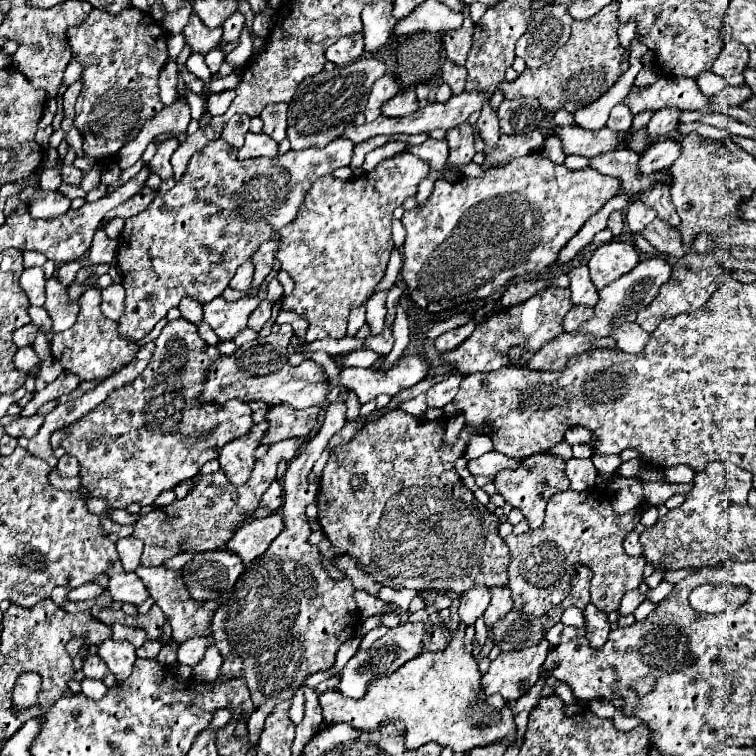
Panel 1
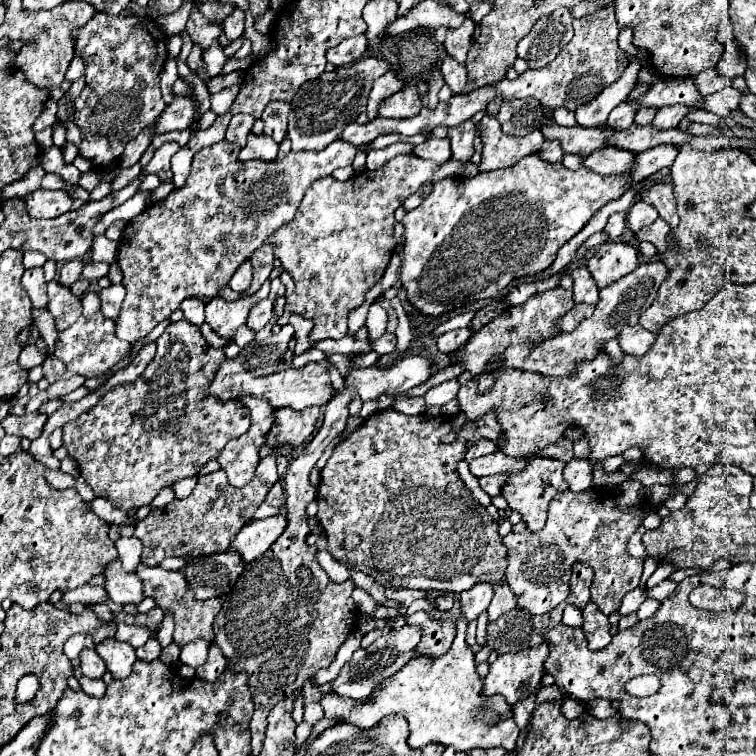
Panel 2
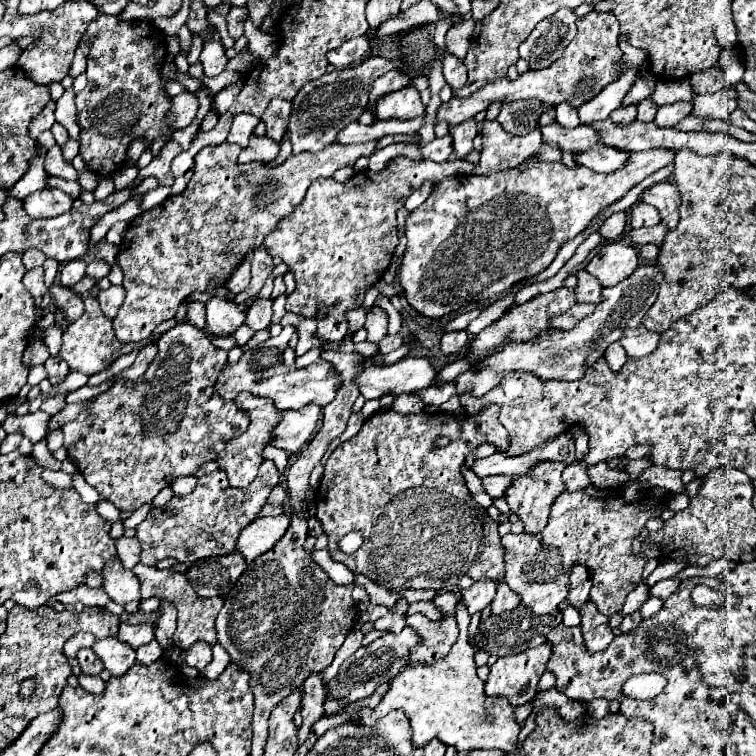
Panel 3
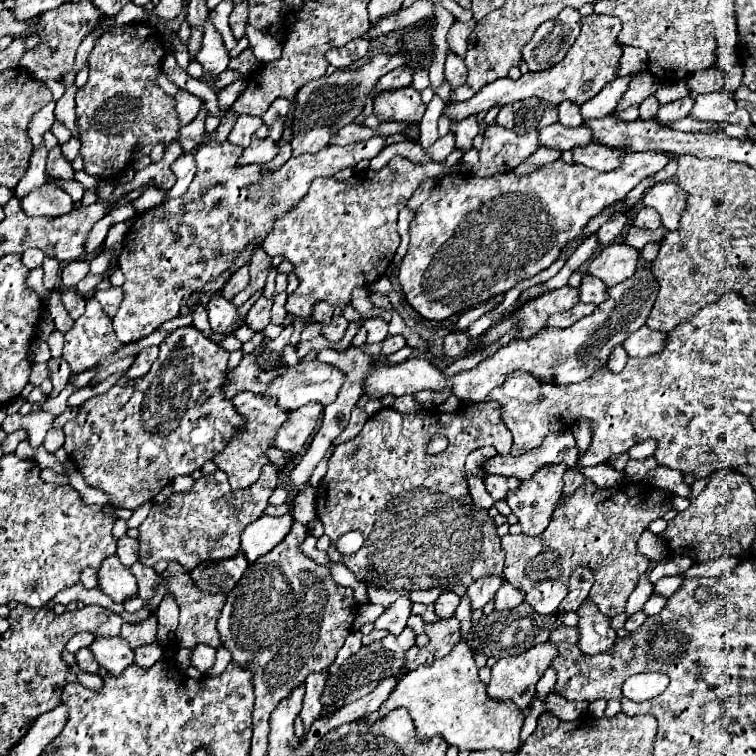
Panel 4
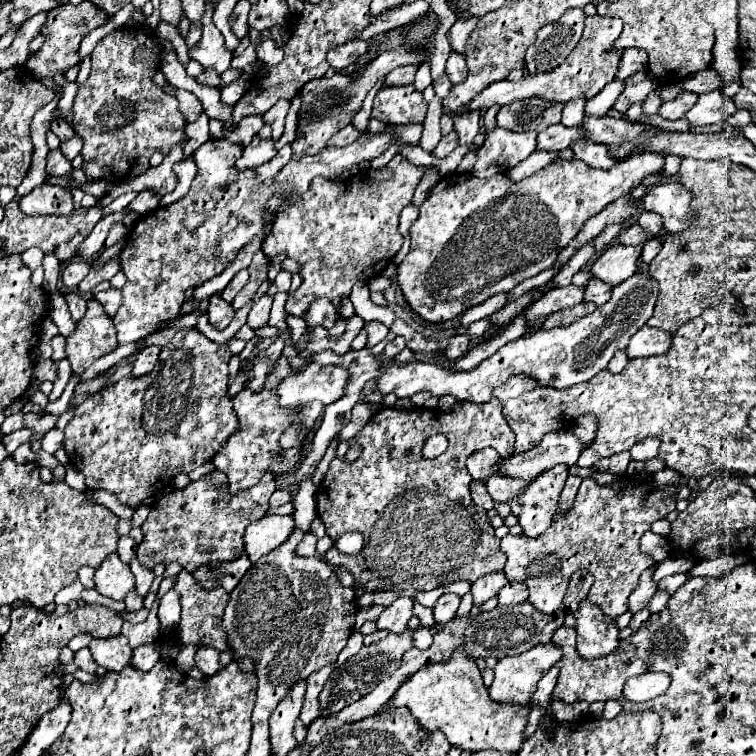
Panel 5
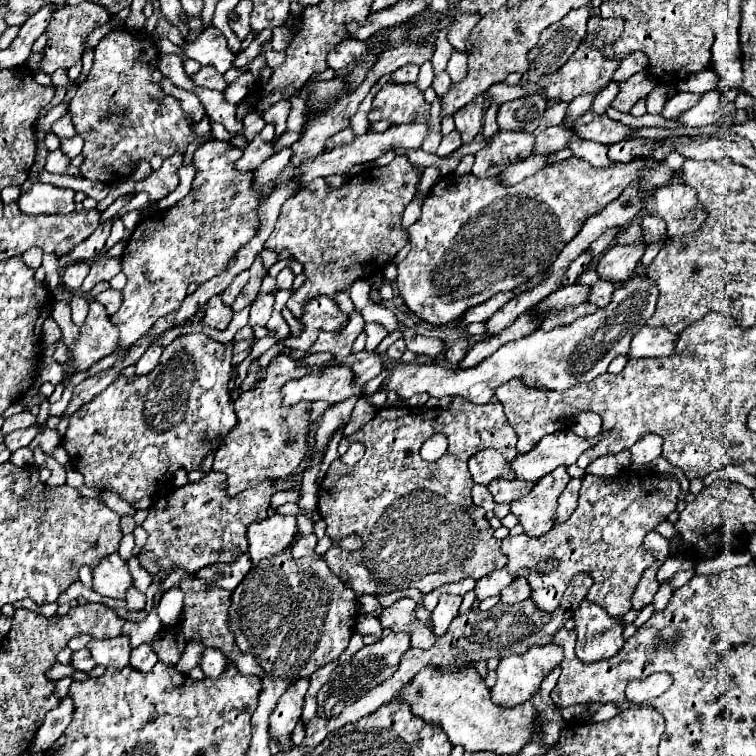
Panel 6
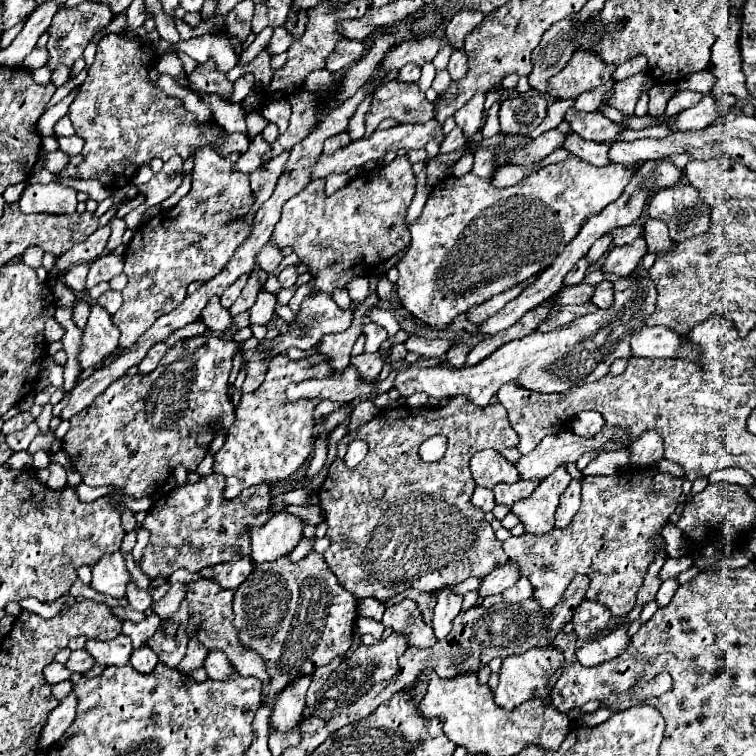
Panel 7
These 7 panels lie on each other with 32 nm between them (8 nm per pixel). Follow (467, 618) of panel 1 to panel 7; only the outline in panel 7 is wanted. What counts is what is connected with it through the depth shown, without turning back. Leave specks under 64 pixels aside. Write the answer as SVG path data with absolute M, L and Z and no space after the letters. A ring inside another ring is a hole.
M504 564L502 568L496 568L494 572L490 572L488 576L482 578L480 582L480 588L478 588L478 594L480 598L486 598L486 596L492 596L492 594L500 594L502 590L506 590L508 586L516 584L516 580L520 578L520 574L516 572L514 566Z

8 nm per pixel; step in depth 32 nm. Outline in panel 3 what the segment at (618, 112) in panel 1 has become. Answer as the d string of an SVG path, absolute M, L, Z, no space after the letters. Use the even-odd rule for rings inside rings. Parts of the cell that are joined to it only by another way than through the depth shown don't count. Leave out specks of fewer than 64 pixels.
M620 106L610 114L610 120L618 126L628 126L630 122L636 120L636 106Z

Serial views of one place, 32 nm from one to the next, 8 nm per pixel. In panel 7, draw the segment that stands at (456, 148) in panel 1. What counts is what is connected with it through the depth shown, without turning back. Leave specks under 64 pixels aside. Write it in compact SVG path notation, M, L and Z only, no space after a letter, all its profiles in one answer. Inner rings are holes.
M476 94L468 104L464 104L464 108L460 108L456 114L454 114L454 120L456 120L456 126L464 132L464 138L466 142L472 140L472 136L480 130L482 126L482 118L484 118L484 94Z

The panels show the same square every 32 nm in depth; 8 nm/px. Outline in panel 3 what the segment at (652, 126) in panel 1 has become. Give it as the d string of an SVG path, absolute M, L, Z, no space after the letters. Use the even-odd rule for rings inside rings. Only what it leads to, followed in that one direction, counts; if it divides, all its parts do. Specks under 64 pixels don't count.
M672 104L672 106L664 106L658 108L656 120L654 124L658 128L672 128L676 126L684 116L688 116L692 112L692 104Z

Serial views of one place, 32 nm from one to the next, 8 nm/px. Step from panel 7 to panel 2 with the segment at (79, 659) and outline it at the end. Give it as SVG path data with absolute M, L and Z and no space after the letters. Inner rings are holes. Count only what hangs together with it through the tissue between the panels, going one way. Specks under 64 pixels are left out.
M90 648L82 650L80 660L82 660L80 668L82 668L84 676L88 676L88 678L102 678L104 676L106 664L104 664L104 660L100 656L96 656L94 650L90 650Z

